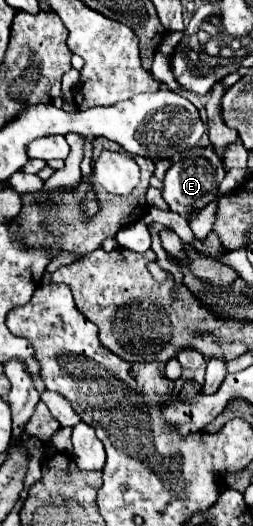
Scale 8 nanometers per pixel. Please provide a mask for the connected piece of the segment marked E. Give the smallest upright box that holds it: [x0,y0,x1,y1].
[162,148,226,216]

